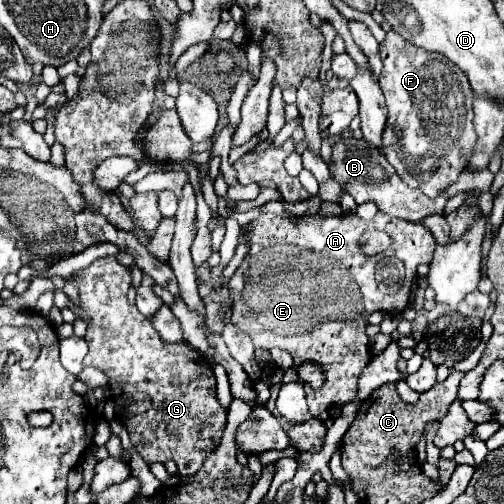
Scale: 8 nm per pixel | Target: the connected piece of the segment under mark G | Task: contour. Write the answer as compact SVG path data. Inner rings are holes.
M114 256L98 258L88 268L72 274L70 278L76 280L80 306L90 316L90 326L84 336L90 352L84 358L84 366L94 366L108 376L114 406L122 412L122 424L128 428L138 454L148 464L174 460L180 476L196 474L204 462L204 456L208 456L208 452L220 444L228 414L228 410L220 406L216 398L216 378L212 364L186 342L168 344L158 336L158 332L152 328L152 318L140 314L138 308L128 302L128 286L132 276L130 270L118 264Z

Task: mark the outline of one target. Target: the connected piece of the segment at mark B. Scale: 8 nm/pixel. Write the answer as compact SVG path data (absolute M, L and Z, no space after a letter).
M344 136L334 144L332 150L334 150L332 152L332 164L330 164L332 178L356 200L356 204L364 204L364 202L372 200L372 202L376 202L376 206L382 212L386 212L394 218L400 218L400 220L408 220L408 222L420 222L420 218L424 218L428 214L441 214L446 200L450 200L458 192L473 189L479 192L488 192L494 179L494 175L488 168L476 172L462 172L456 183L448 186L446 190L441 192L441 195L432 199L420 194L414 188L408 188L408 184L402 182L402 178L396 174L396 170L386 160L386 156L380 150L370 148L362 138L356 140L352 136Z

